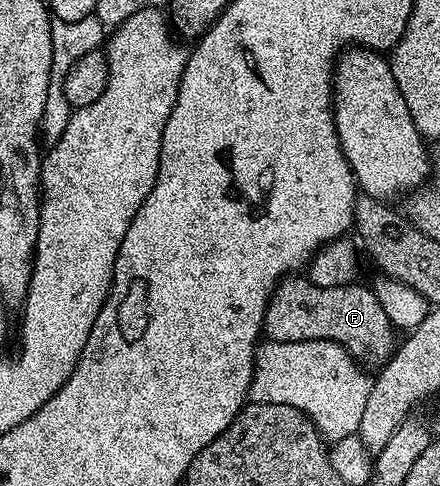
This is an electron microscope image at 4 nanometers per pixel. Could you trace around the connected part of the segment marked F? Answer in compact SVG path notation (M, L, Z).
M292 274L279 281L267 303L263 331L266 339L276 344L332 340L356 361L374 366L386 364L397 344L389 318L385 310L381 310L381 302L377 302L370 287L362 288L359 282L317 286L303 274Z

